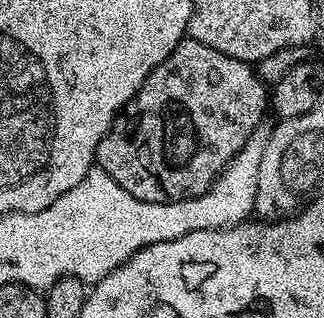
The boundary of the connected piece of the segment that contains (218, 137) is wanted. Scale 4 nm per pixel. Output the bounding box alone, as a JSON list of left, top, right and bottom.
[95,36,269,203]

